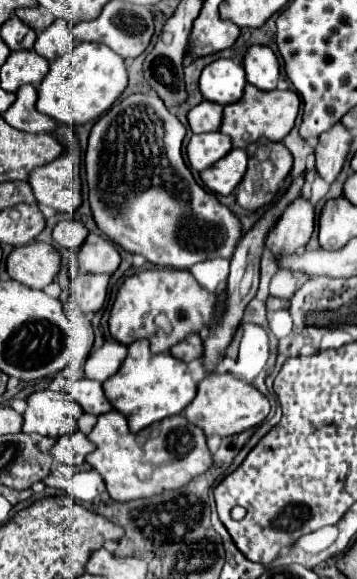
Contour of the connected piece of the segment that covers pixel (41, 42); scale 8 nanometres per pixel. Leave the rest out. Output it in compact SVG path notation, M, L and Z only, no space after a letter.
M59 19L59 21L53 21L53 25L49 25L45 31L37 35L33 49L49 63L53 63L55 59L69 53L73 47L75 47L75 39L71 35L71 29L63 19Z

